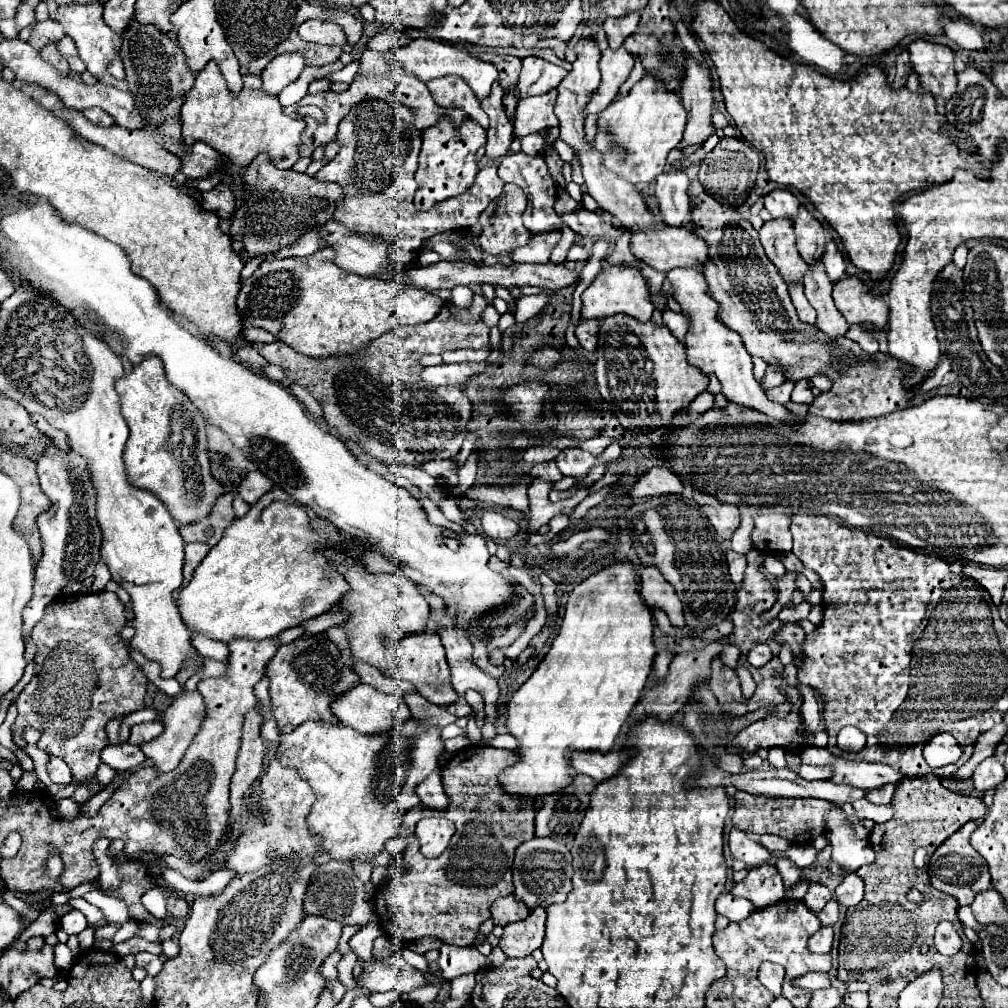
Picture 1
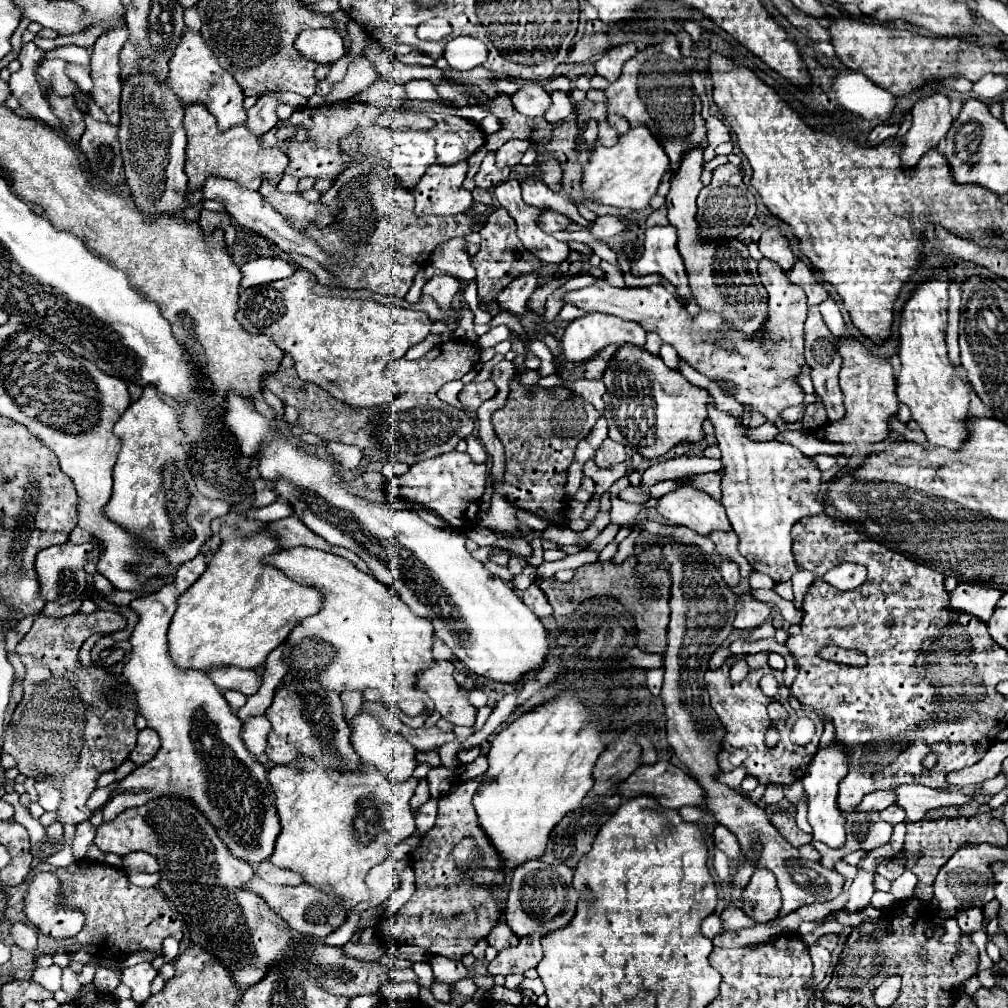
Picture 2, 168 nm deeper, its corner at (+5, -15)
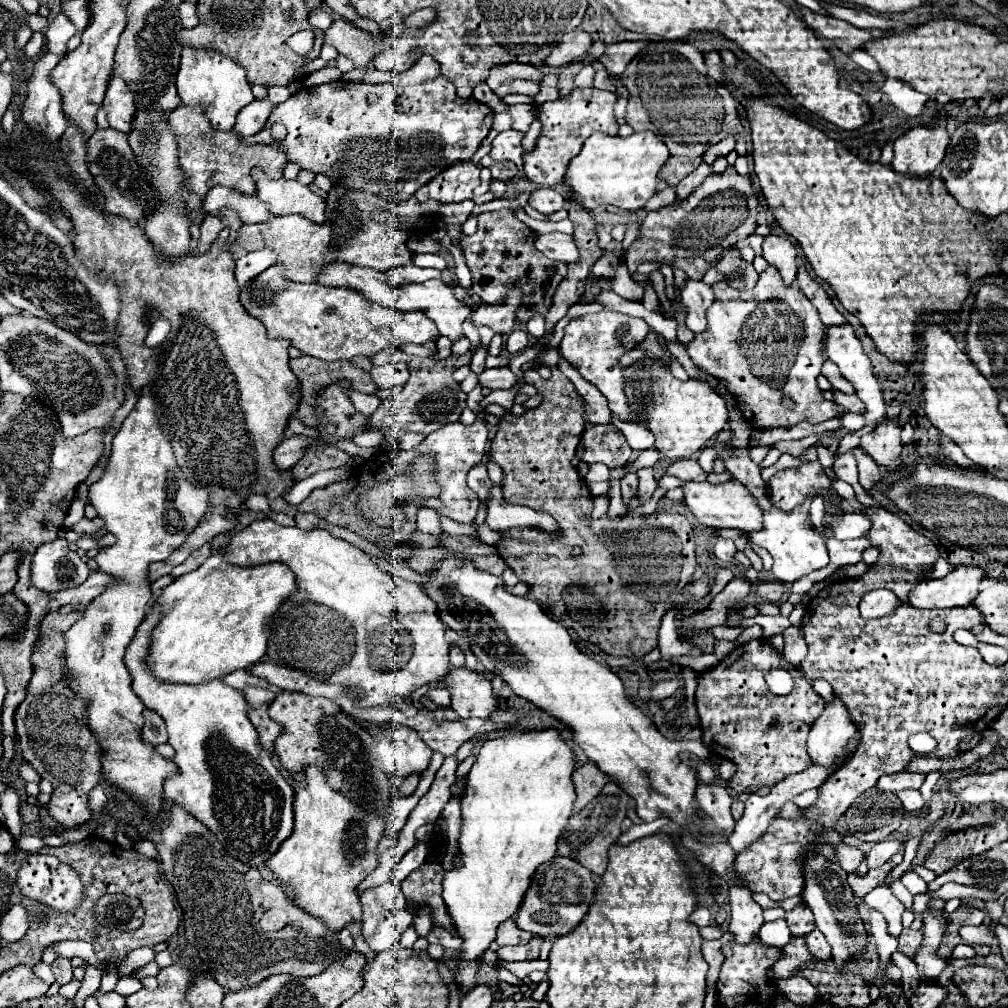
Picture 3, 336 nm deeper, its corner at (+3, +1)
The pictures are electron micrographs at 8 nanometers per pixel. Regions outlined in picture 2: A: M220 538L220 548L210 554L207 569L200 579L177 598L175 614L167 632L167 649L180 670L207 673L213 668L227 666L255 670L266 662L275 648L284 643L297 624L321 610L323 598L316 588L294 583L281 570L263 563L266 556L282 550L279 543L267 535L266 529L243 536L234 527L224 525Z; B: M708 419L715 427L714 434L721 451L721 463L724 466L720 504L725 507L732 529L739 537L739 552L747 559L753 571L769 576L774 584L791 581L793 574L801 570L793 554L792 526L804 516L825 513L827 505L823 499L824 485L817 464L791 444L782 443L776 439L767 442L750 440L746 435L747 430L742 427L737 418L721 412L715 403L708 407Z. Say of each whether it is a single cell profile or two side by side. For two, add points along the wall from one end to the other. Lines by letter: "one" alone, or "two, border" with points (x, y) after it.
A: one
B: one

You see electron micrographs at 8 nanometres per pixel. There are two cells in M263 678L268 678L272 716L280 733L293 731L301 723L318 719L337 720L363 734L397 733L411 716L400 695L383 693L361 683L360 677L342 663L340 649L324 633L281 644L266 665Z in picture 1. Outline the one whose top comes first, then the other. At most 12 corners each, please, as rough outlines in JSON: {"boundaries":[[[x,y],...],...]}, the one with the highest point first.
{"boundaries":[[[324,633],[281,644],[266,665],[280,733],[335,722],[361,683]],[[359,683],[335,697],[337,721],[370,735],[397,733],[403,697]]]}

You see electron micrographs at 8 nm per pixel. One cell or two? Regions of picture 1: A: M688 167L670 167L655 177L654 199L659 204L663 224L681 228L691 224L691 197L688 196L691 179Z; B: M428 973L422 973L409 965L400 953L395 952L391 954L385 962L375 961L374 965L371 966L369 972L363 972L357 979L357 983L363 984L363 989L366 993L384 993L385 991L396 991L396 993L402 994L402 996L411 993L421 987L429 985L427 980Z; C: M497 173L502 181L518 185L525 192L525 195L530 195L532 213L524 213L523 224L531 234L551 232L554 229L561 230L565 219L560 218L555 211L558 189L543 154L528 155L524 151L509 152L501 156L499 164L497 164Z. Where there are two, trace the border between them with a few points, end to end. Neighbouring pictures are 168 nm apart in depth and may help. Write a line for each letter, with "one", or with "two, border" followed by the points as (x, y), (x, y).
A: one
B: one
C: one

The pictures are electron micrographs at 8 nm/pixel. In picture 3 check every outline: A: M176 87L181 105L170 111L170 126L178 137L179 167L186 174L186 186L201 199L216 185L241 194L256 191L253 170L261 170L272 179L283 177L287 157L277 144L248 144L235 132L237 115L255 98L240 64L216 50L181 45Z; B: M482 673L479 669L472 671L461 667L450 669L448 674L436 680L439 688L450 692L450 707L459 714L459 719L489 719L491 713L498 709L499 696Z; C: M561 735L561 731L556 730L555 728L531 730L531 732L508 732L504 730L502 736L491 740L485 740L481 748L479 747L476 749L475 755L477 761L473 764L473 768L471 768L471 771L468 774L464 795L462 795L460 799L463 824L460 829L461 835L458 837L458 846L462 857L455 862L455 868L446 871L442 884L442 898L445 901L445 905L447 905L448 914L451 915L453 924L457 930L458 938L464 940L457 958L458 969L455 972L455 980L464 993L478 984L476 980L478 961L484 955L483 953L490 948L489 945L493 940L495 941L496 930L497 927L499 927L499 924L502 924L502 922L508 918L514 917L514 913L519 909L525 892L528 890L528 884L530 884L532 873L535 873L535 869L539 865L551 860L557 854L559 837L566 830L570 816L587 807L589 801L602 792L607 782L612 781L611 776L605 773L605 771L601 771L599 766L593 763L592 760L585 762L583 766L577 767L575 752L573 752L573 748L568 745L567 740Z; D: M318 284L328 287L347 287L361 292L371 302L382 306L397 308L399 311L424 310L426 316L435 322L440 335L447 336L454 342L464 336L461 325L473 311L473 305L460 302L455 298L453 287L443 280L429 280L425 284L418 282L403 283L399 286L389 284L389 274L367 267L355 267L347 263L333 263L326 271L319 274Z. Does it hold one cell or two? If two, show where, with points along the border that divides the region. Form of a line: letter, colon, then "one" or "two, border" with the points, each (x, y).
A: two, border (182, 103), (198, 104), (203, 109), (209, 122), (218, 130), (233, 129)
B: one
C: two, border (577, 767), (573, 773), (575, 793), (573, 812)
D: one

